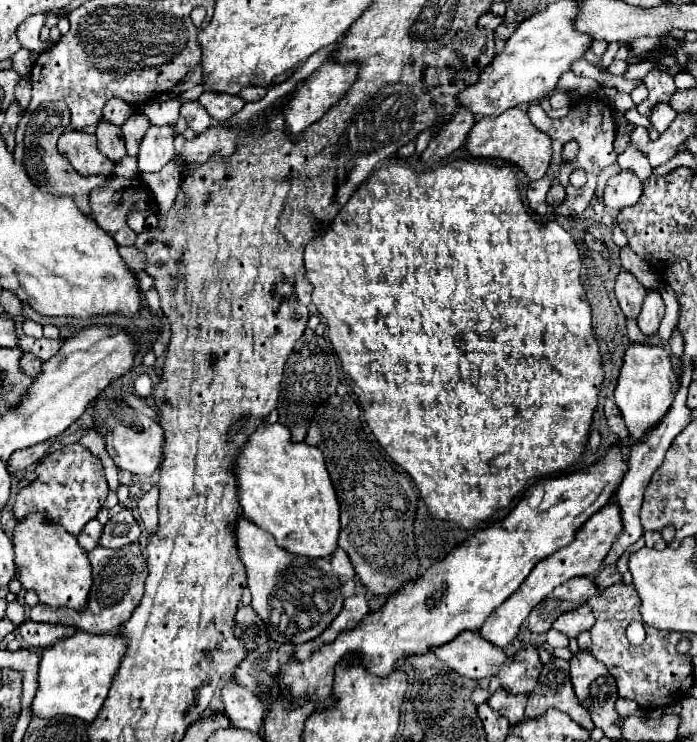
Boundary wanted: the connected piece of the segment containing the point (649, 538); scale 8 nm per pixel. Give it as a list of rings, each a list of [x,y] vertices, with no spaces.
[[[644,532],[644,540],[646,540],[648,548],[654,548],[654,550],[664,550],[666,548],[666,542],[660,536],[660,532]]]

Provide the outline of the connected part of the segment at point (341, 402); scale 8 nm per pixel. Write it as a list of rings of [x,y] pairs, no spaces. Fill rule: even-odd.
[[[332,396],[326,400],[324,410],[316,414],[308,428],[308,436],[304,440],[310,446],[318,446],[324,454],[326,468],[330,472],[332,484],[336,488],[336,496],[340,502],[340,538],[338,546],[346,550],[360,576],[362,584],[376,596],[392,596],[402,586],[416,582],[420,576],[420,556],[416,550],[414,540],[414,520],[418,510],[418,492],[406,472],[398,472],[398,466],[388,458],[382,456],[382,450],[376,442],[372,442],[360,422],[360,408],[350,396]]]

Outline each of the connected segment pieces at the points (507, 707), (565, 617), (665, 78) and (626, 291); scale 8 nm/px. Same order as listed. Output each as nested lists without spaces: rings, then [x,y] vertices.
[[[500,686],[488,700],[488,704],[500,712],[502,716],[506,716],[512,724],[516,720],[522,720],[524,718],[524,706],[526,706],[526,694],[512,694],[512,692],[504,692],[504,688]]]
[[[582,604],[576,610],[568,610],[564,612],[554,624],[552,628],[564,632],[568,638],[576,638],[582,630],[590,630],[594,624],[594,614],[592,608],[588,604]]]
[[[654,66],[646,76],[644,76],[644,84],[648,86],[648,100],[642,102],[638,106],[638,112],[642,116],[650,116],[650,108],[656,104],[656,102],[668,102],[672,92],[676,90],[674,86],[674,80],[672,80],[672,74],[660,70],[658,66]]]
[[[622,268],[616,278],[616,298],[626,318],[638,318],[644,296],[646,296],[646,288],[636,280],[632,272]]]

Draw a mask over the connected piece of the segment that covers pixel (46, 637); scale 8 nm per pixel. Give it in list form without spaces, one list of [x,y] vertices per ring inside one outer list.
[[[26,620],[18,626],[16,630],[20,634],[20,642],[24,646],[50,646],[56,640],[64,640],[76,632],[72,626],[62,626],[62,624],[44,624],[44,622],[34,622]]]

